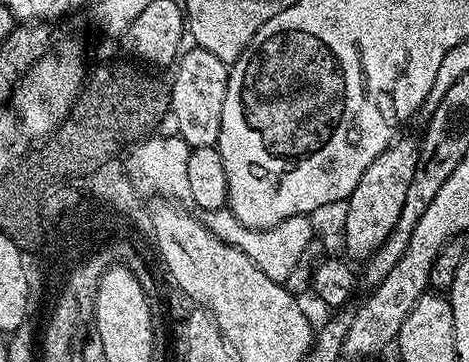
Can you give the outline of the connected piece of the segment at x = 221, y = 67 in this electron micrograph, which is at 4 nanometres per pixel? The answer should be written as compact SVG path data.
M193 45L179 55L175 63L176 75L170 79L171 109L170 118L176 121L175 133L190 147L206 148L215 146L222 128L222 104L226 100L229 63L218 60L214 52Z

